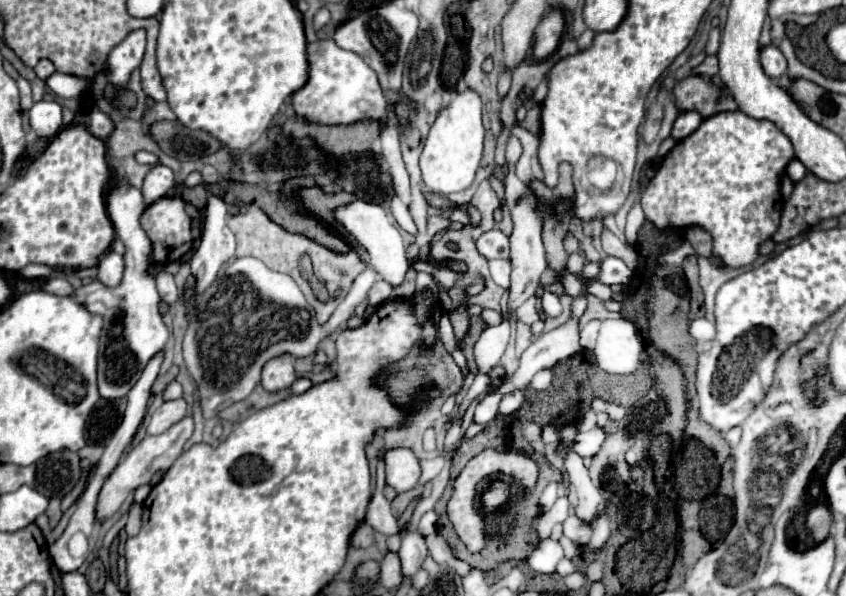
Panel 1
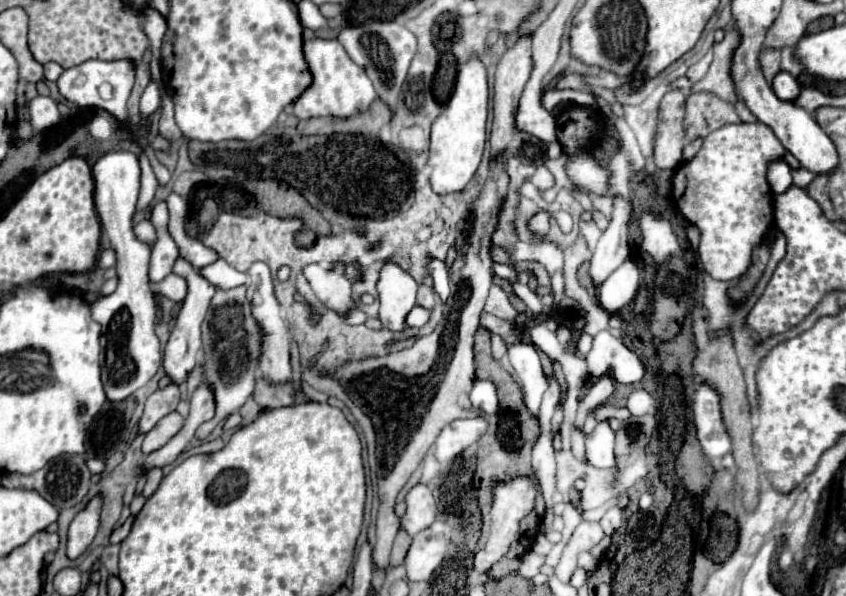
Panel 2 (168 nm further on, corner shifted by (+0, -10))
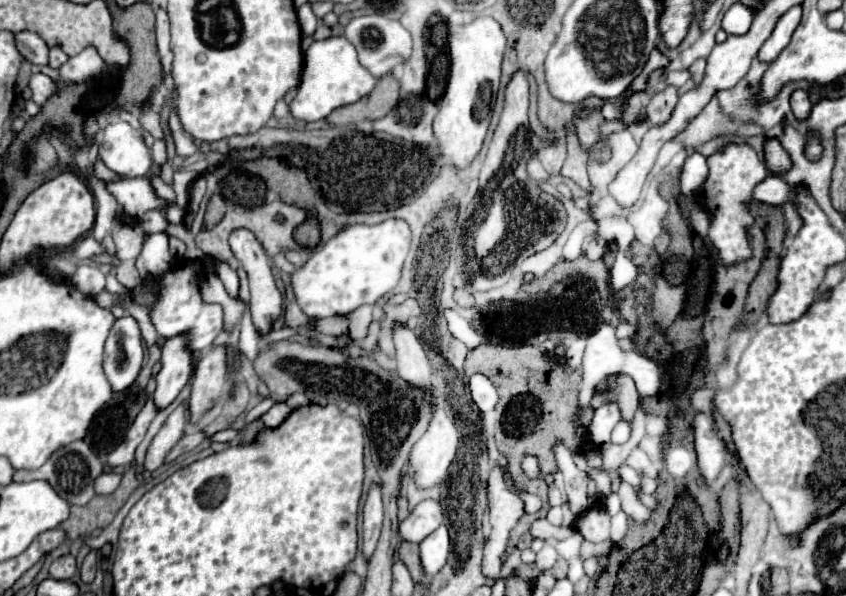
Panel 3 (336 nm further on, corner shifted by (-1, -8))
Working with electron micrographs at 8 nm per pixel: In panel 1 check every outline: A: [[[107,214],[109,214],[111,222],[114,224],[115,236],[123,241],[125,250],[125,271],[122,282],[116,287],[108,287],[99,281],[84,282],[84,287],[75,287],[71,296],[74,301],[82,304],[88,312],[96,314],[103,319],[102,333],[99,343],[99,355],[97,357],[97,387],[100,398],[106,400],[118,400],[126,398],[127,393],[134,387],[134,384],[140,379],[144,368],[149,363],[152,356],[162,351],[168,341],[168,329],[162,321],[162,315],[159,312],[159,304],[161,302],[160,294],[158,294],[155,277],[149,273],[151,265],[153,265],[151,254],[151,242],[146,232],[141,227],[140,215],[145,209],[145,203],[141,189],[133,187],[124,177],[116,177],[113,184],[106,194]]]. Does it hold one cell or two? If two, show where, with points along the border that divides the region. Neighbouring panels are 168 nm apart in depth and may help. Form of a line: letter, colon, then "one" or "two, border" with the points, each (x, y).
A: one

